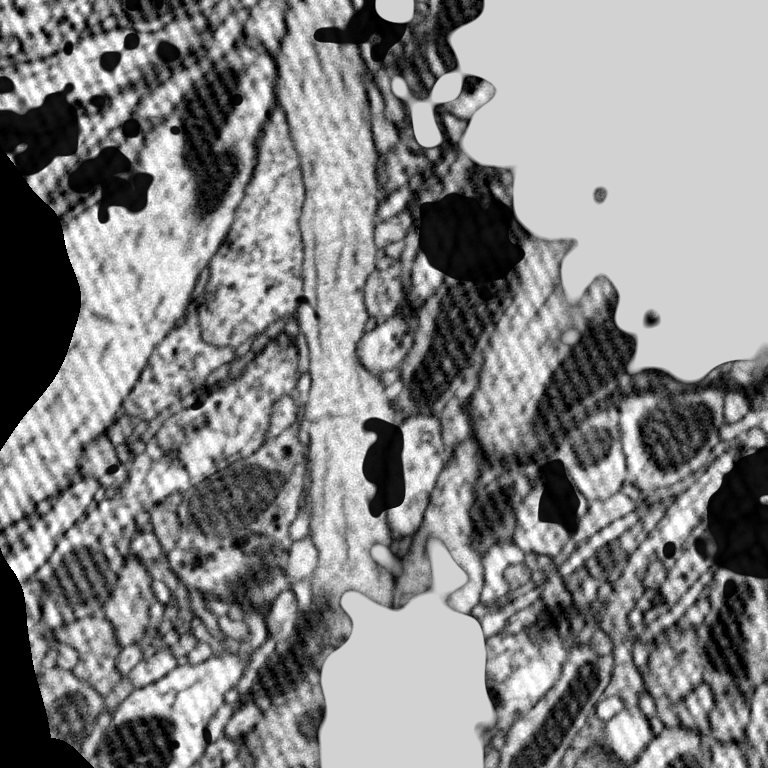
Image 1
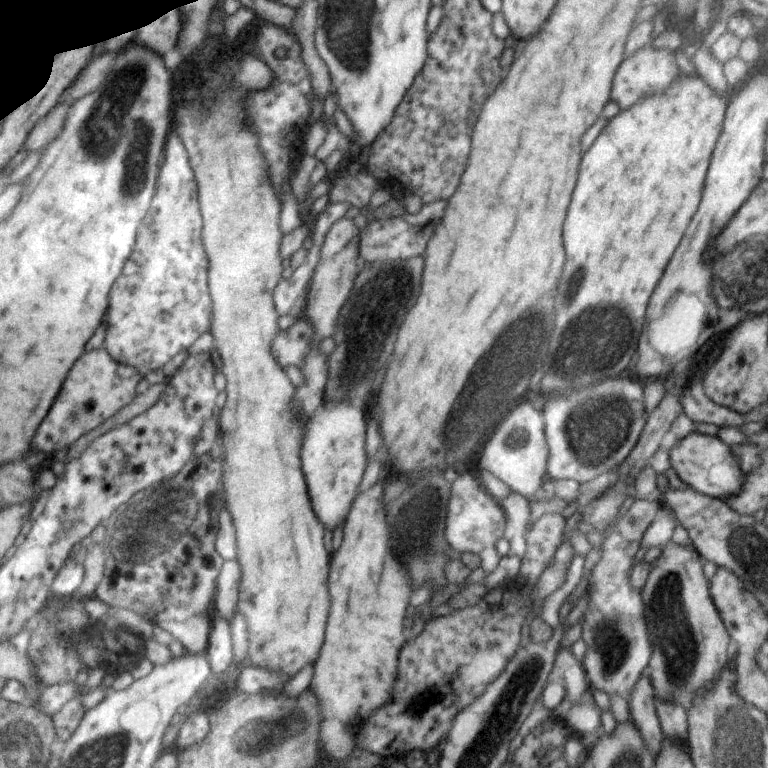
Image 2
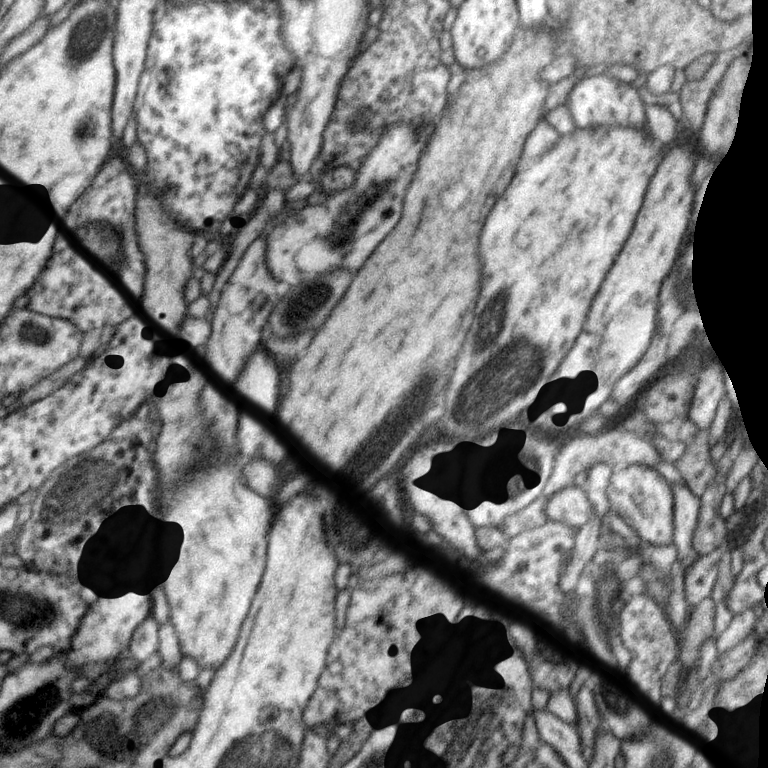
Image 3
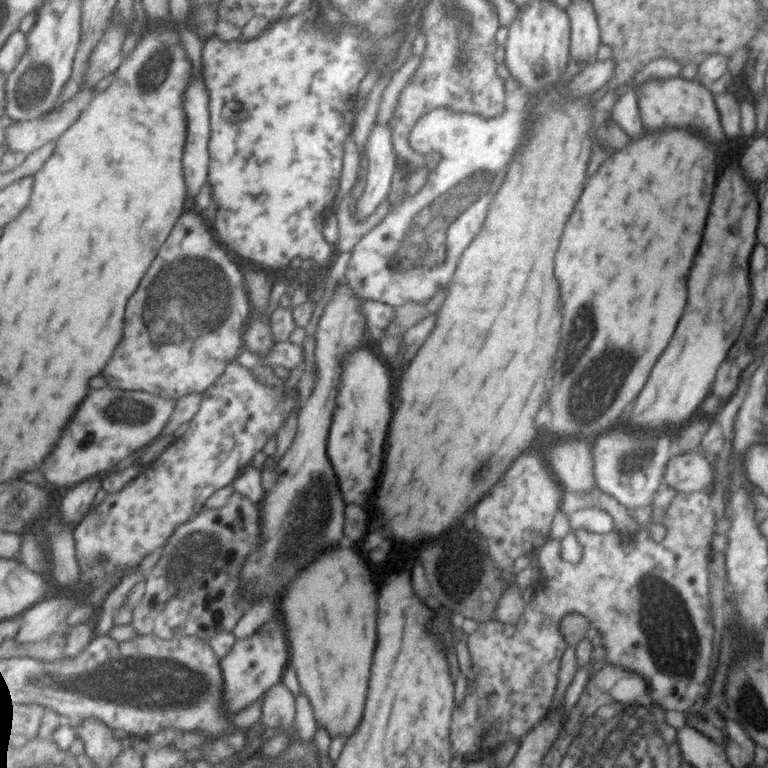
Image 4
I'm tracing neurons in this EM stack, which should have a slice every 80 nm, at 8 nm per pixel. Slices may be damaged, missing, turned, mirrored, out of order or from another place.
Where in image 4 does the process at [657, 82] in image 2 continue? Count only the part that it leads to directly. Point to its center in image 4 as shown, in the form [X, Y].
[662, 103]

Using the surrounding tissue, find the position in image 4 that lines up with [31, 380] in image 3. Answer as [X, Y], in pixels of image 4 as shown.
[128, 455]

